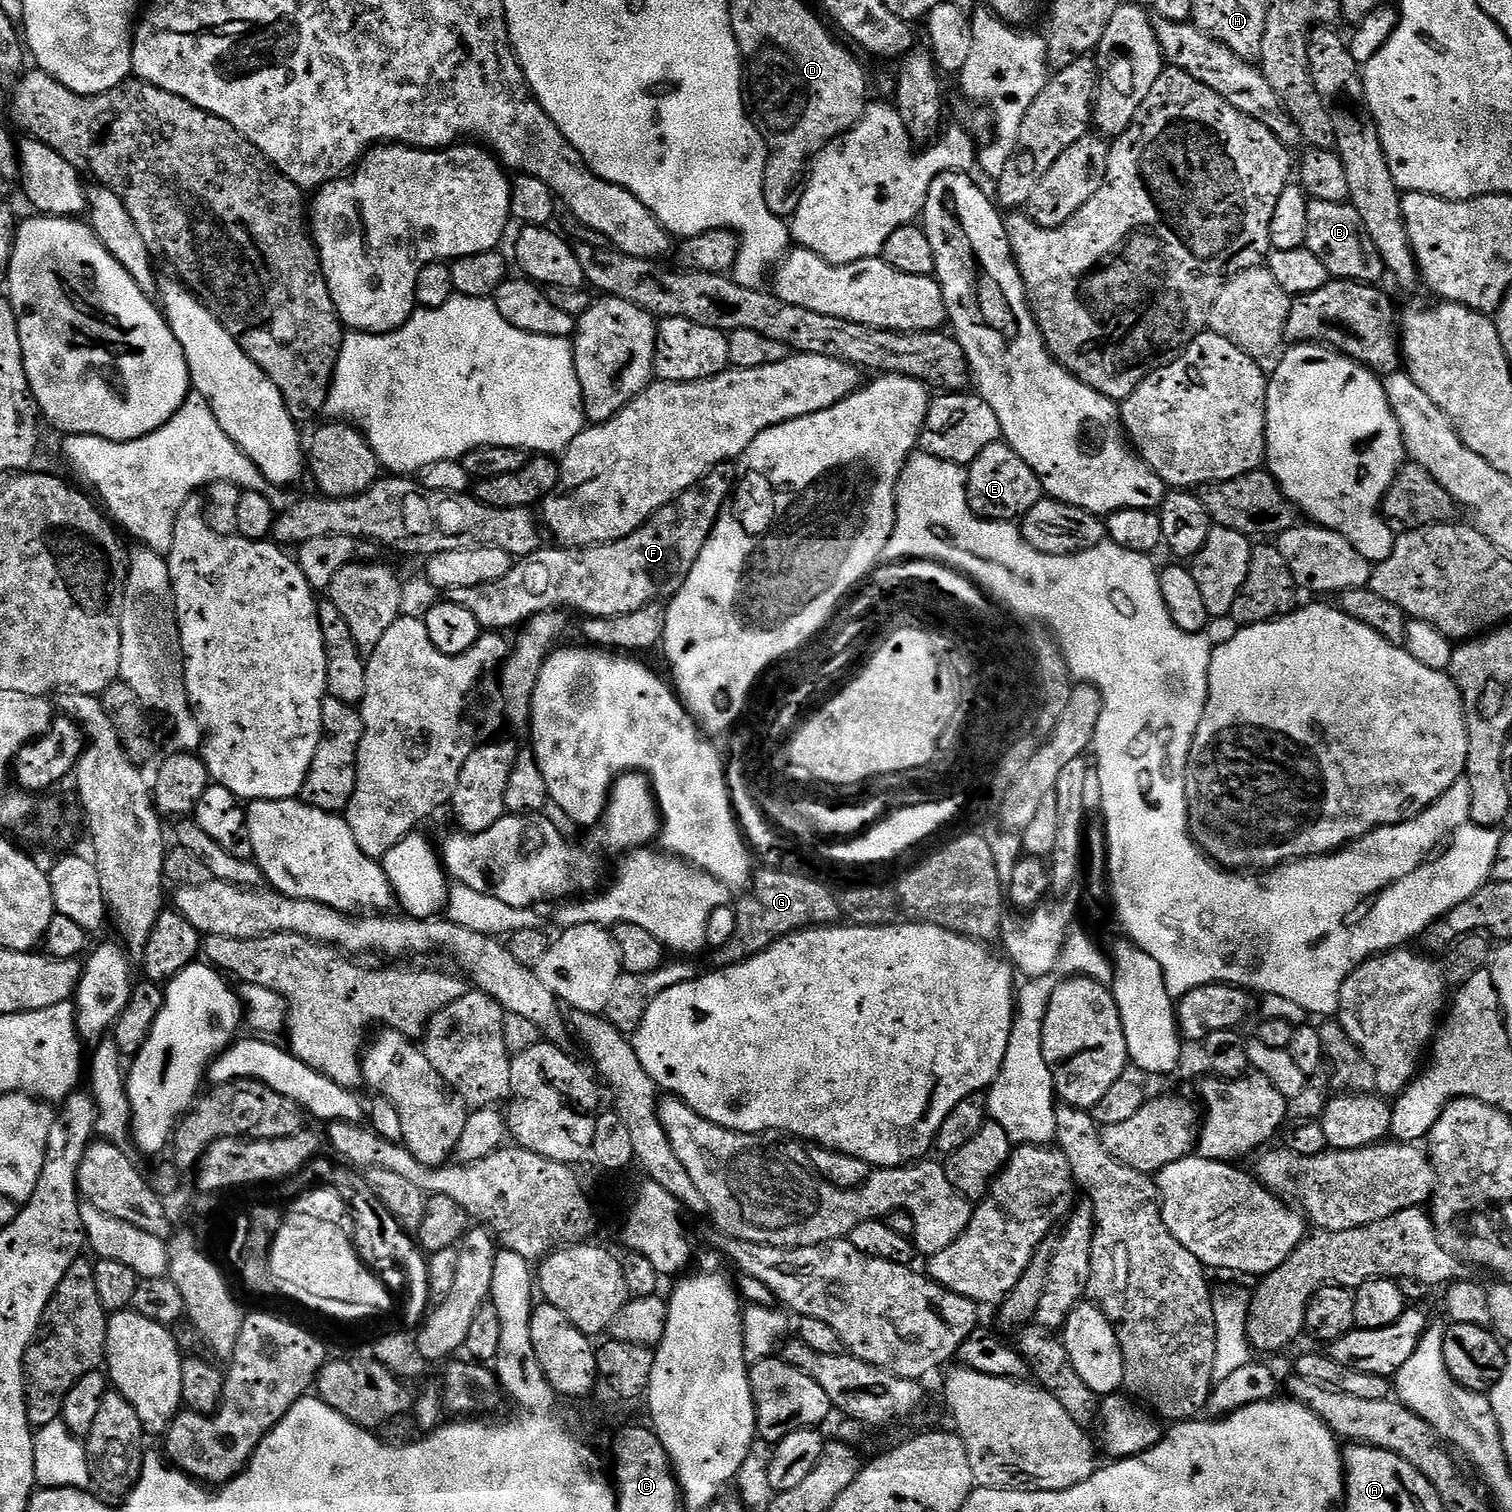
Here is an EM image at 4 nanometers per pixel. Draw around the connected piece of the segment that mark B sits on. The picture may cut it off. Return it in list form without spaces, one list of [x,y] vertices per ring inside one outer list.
[[[1309,200],[1306,210],[1306,246],[1318,259],[1322,266],[1326,266],[1329,277],[1337,280],[1359,280],[1362,284],[1375,285],[1376,280],[1381,275],[1385,275],[1386,269],[1374,242],[1370,242],[1370,234],[1366,234],[1366,225],[1362,223],[1362,218],[1358,215],[1358,210],[1354,210],[1351,202],[1339,204],[1338,202],[1318,202]]]

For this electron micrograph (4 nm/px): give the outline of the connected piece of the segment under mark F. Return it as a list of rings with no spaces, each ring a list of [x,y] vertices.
[[[731,463],[719,464],[697,484],[654,512],[641,528],[634,530],[634,534],[612,544],[594,544],[591,548],[541,546],[533,556],[517,559],[510,574],[506,574],[506,578],[498,578],[498,582],[486,582],[486,586],[466,586],[466,590],[450,590],[446,594],[447,603],[466,606],[466,610],[478,618],[481,629],[516,630],[533,616],[549,610],[581,612],[579,615],[584,618],[615,618],[622,614],[634,614],[634,610],[642,610],[642,606],[671,601],[678,590],[682,590],[694,562],[698,562],[698,554],[702,554],[702,546],[706,546],[716,519],[732,494],[735,478],[736,470]]]

